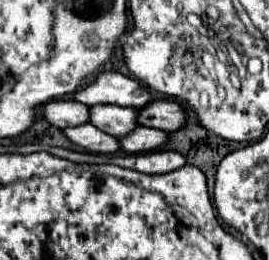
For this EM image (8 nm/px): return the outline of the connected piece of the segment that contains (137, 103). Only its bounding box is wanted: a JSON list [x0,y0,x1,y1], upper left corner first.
[76,72,154,110]

